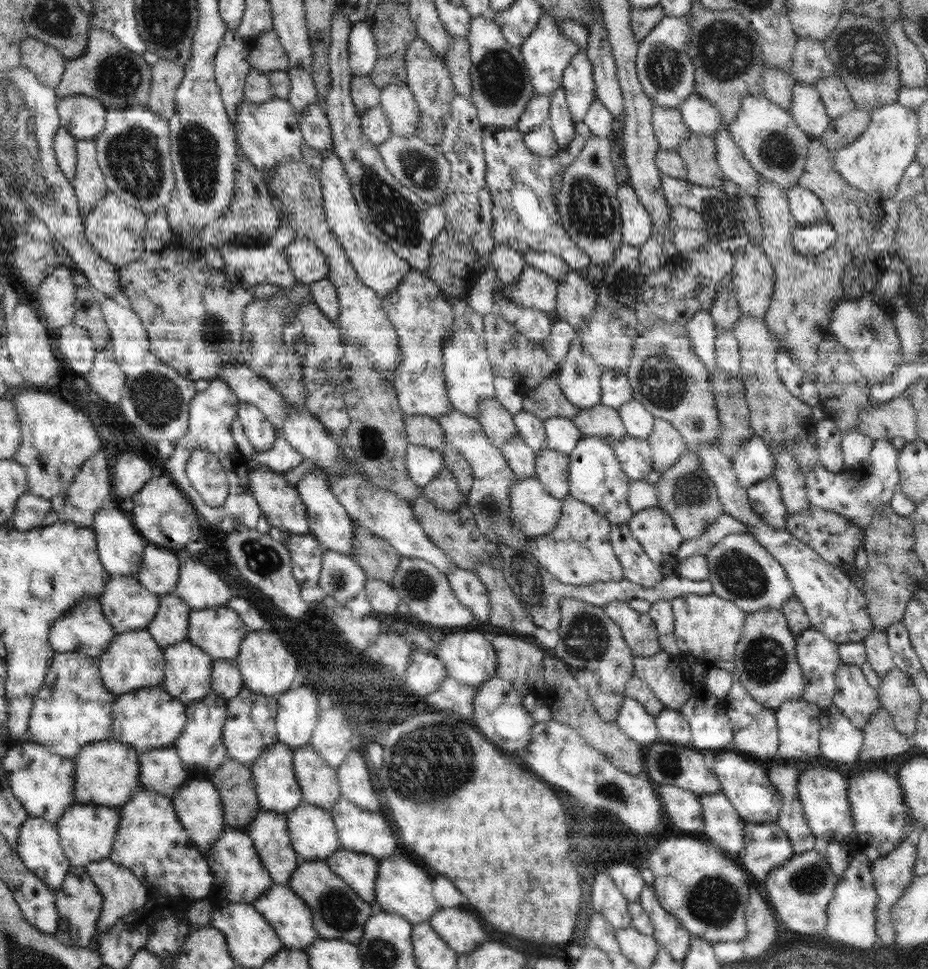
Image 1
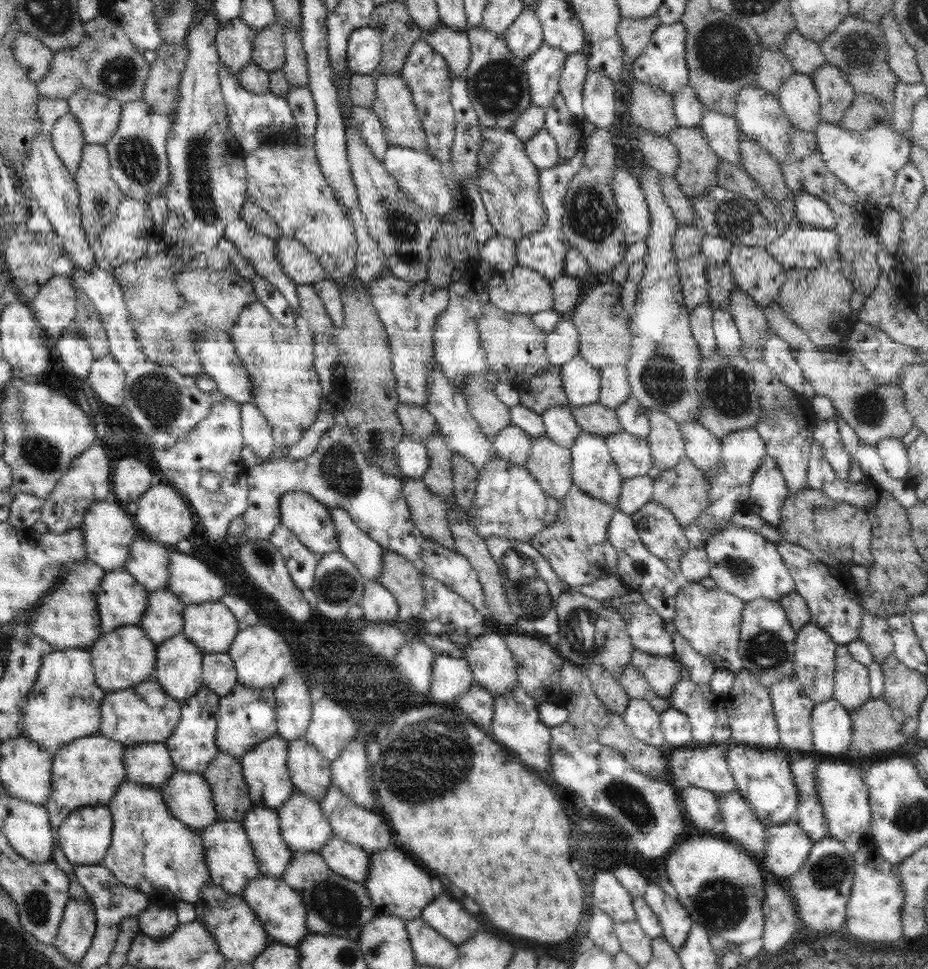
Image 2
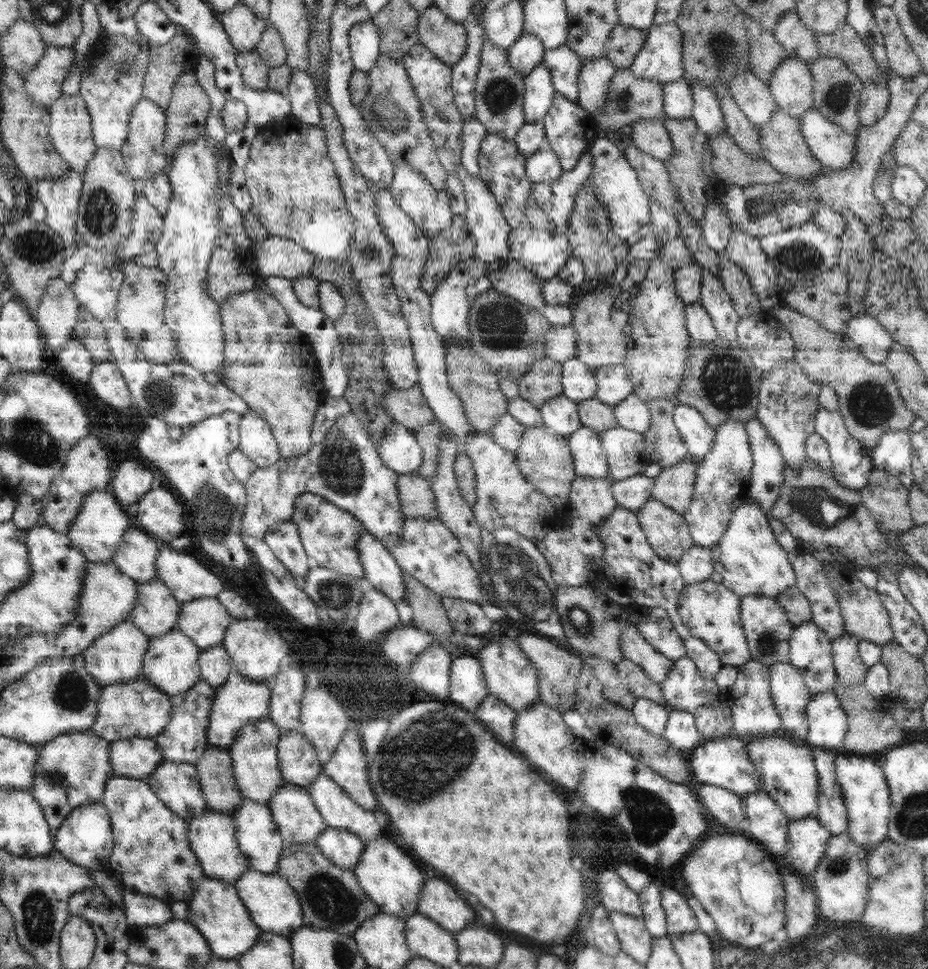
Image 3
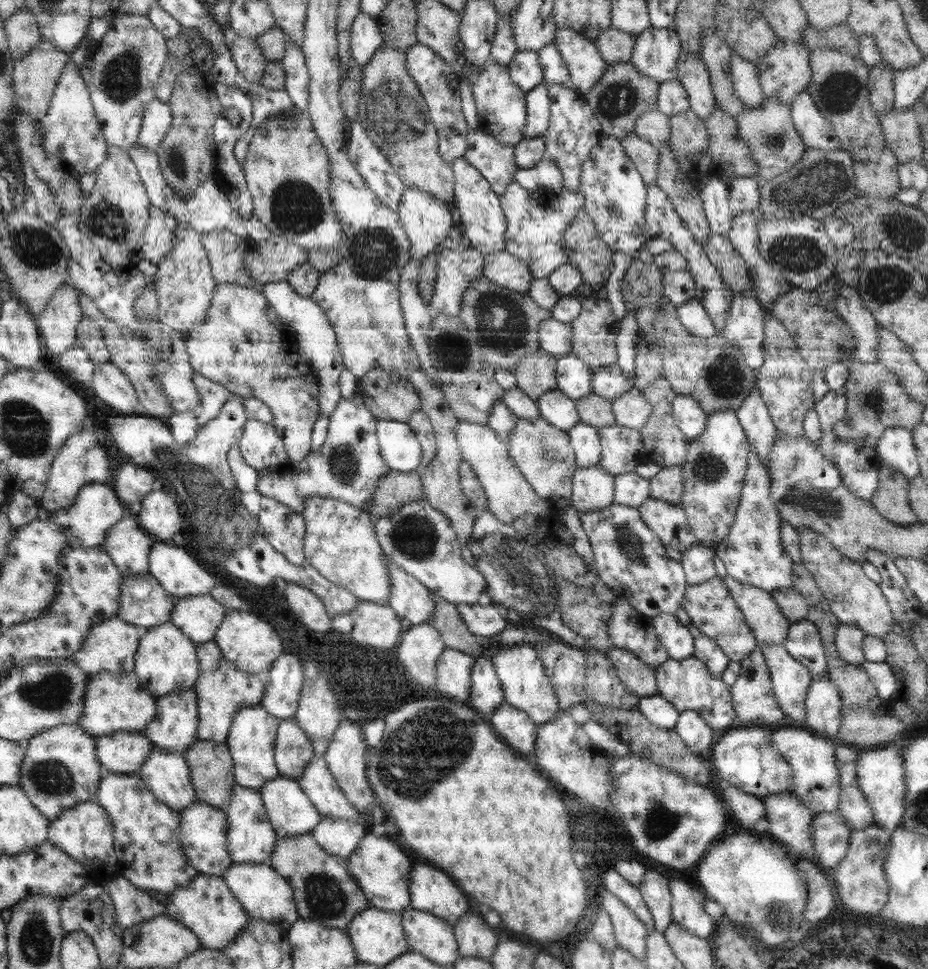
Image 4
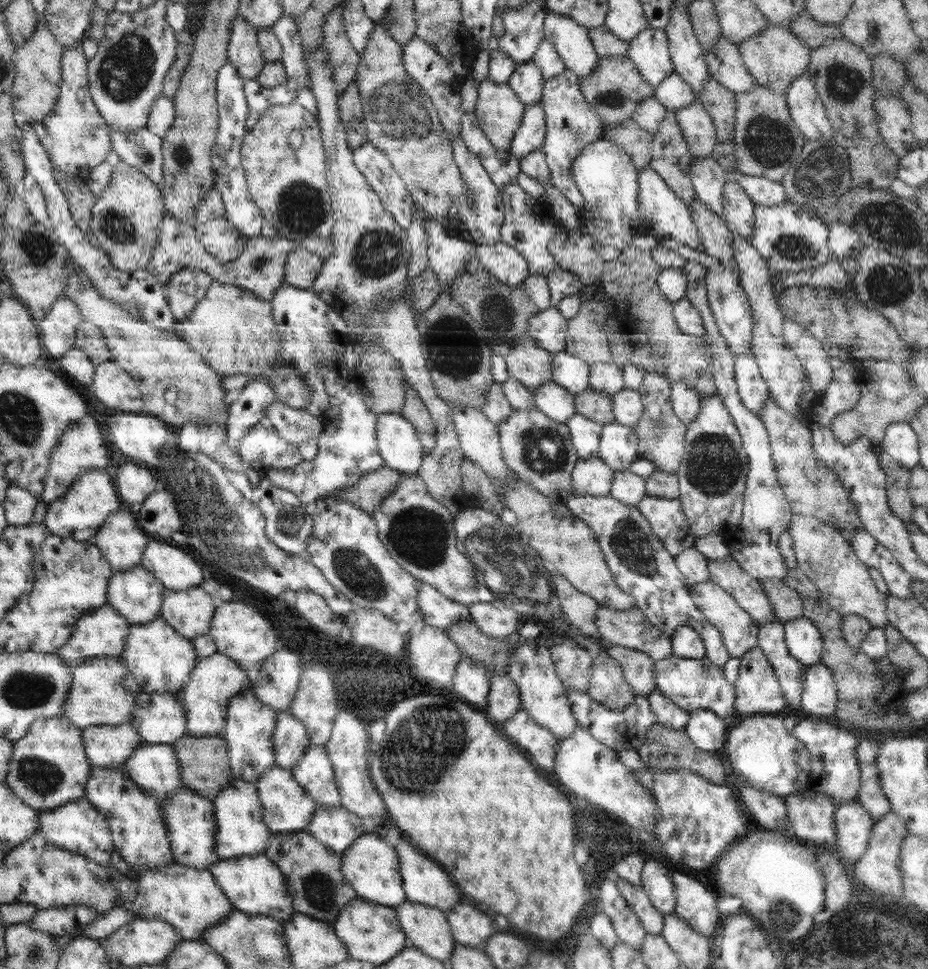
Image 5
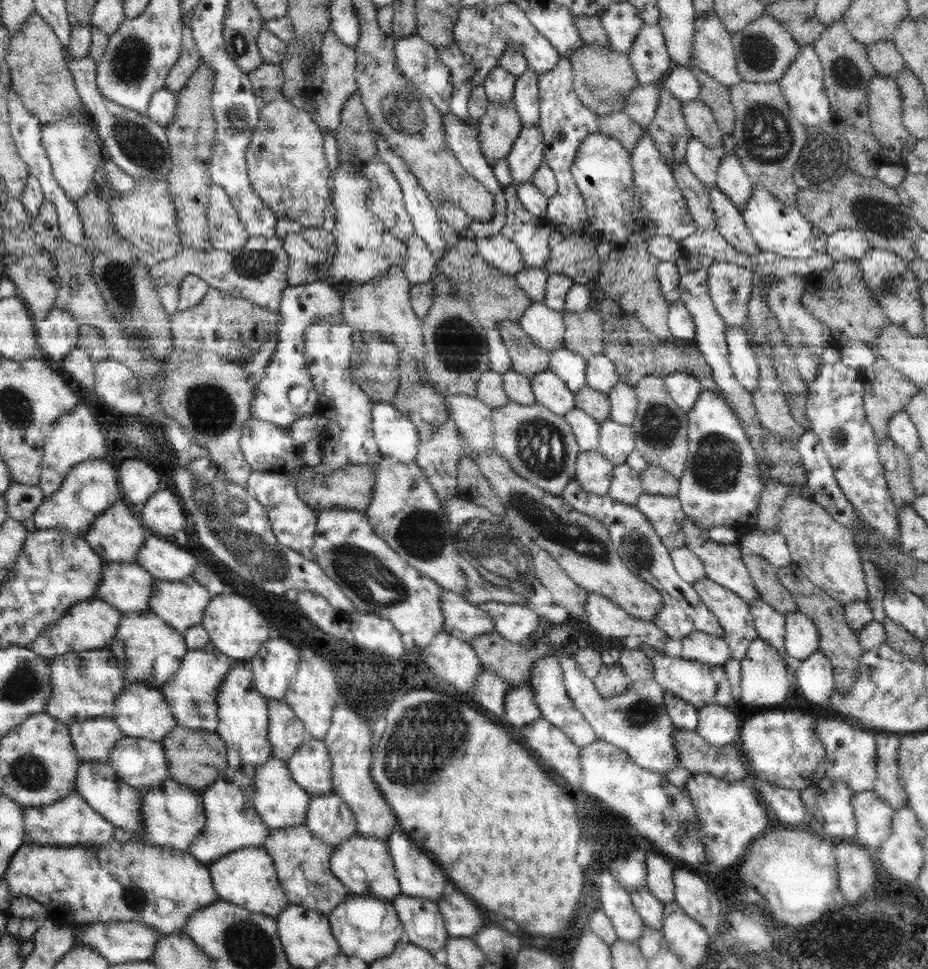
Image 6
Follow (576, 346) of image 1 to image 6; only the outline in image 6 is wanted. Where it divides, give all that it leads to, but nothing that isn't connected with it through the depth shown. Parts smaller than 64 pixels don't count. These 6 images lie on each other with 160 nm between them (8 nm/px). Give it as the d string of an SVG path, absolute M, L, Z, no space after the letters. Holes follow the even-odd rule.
M565 347L554 350L550 354L549 370L558 375L568 390L578 392L586 385L586 361L577 353Z

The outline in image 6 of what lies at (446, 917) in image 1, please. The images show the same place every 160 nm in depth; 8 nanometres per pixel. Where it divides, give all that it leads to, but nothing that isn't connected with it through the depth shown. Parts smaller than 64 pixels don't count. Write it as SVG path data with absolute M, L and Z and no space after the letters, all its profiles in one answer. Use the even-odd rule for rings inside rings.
M398 826L387 838L386 845L401 894L438 902L446 888L444 872L424 856L424 852Z

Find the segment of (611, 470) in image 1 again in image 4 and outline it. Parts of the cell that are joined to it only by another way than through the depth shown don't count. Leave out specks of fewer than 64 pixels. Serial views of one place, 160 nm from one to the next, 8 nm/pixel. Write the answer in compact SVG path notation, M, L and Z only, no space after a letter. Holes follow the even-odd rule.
M579 422L567 431L570 446L575 452L576 467L589 468L599 465L601 456L600 435L598 428Z

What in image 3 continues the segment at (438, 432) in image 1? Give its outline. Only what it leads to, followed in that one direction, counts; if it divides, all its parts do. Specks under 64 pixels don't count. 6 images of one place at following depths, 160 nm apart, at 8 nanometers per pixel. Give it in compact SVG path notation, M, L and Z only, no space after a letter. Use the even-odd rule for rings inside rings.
M417 385L408 390L390 386L390 391L382 395L381 403L393 422L411 431L435 423L432 409Z

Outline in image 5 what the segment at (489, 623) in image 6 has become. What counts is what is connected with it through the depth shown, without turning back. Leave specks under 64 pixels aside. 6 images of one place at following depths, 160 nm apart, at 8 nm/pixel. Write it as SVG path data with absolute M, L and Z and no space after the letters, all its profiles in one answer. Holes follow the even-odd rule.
M418 581L417 598L424 622L430 626L446 630L450 625L460 621L472 621L469 609L464 604L446 598L436 588Z

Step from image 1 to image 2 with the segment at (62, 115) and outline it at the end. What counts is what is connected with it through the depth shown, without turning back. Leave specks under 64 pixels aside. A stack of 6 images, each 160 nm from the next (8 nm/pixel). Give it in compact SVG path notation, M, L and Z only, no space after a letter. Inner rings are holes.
M79 88L67 98L67 103L69 112L80 122L84 140L88 144L104 145L105 142L111 139L111 136L114 136L114 133L118 130L118 126L120 126L122 104L115 98L98 94L93 90Z

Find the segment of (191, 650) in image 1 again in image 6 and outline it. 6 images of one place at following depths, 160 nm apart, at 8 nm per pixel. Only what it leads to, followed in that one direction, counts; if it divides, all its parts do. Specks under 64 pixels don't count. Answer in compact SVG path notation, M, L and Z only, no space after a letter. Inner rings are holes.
M150 611L121 614L118 630L109 649L124 671L126 683L142 684L159 690L178 672L184 655L189 651L183 635Z

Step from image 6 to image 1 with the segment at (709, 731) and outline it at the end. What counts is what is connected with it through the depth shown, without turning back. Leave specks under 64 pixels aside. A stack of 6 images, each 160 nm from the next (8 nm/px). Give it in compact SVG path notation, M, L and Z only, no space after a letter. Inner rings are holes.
M664 708L655 717L655 723L660 741L678 746L690 746L691 728L681 712Z

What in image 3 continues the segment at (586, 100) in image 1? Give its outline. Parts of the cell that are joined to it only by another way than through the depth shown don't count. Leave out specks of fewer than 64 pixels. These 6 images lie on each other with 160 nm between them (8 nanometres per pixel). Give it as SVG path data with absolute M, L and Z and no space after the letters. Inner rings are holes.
M567 45L551 48L544 51L542 63L551 72L555 91L568 100L576 101L579 98L578 75L581 69L581 60L576 53Z

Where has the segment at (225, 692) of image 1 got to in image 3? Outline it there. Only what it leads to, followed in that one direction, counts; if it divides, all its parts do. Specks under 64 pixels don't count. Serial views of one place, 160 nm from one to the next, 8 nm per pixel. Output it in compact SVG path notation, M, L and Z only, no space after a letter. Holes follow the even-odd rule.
M212 646L199 651L201 678L213 689L220 688L229 677L232 662L222 646Z

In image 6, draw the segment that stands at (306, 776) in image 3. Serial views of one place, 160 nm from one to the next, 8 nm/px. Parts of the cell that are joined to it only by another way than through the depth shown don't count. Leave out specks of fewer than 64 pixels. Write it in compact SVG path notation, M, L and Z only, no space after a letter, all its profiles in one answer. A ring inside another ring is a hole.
M268 699L269 741L272 755L287 760L309 737L303 722L284 700Z

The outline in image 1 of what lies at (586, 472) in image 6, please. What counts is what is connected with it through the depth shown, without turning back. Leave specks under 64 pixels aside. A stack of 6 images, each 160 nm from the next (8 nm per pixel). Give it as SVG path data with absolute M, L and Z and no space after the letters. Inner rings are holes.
M568 495L562 500L562 512L554 530L546 534L529 539L526 543L526 552L536 558L538 567L544 567L552 573L554 578L562 581L564 584L573 584L576 586L587 585L600 581L619 581L623 579L623 568L618 558L616 558L612 545L610 544L611 524L592 507L576 500Z

